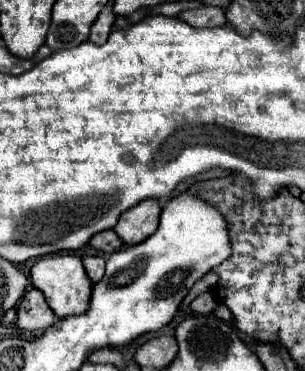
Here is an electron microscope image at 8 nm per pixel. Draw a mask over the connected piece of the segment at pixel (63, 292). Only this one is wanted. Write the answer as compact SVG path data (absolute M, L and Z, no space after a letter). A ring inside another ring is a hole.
M58 254L58 256L48 256L38 260L32 270L30 278L34 286L46 296L48 306L54 310L54 314L62 320L68 316L78 316L90 308L90 296L92 296L92 282L84 272L82 260L78 256L70 254Z

